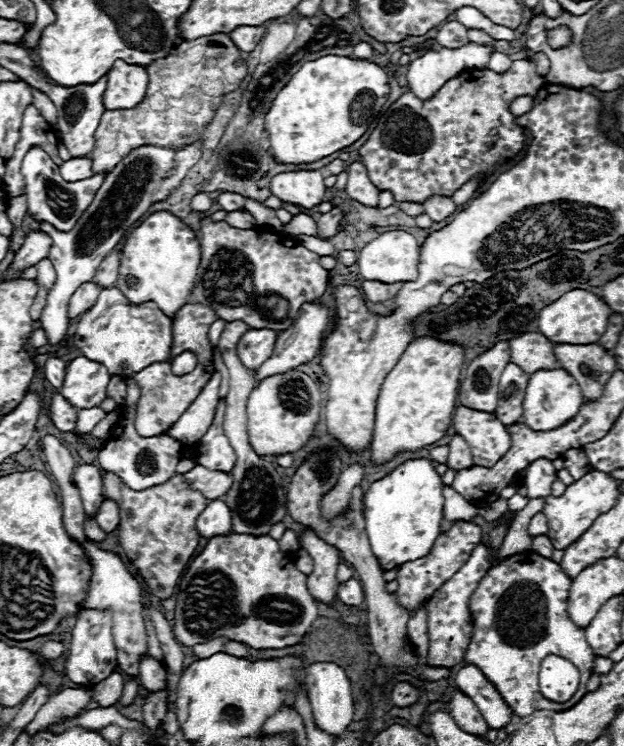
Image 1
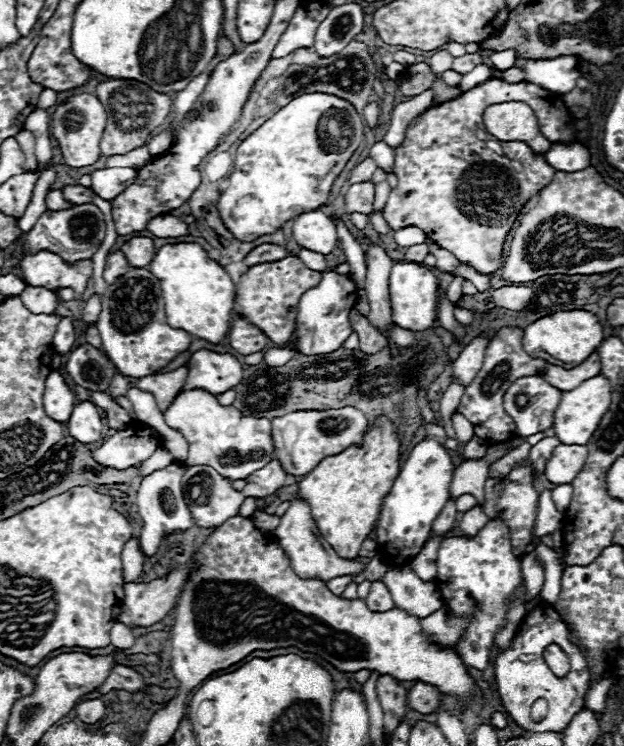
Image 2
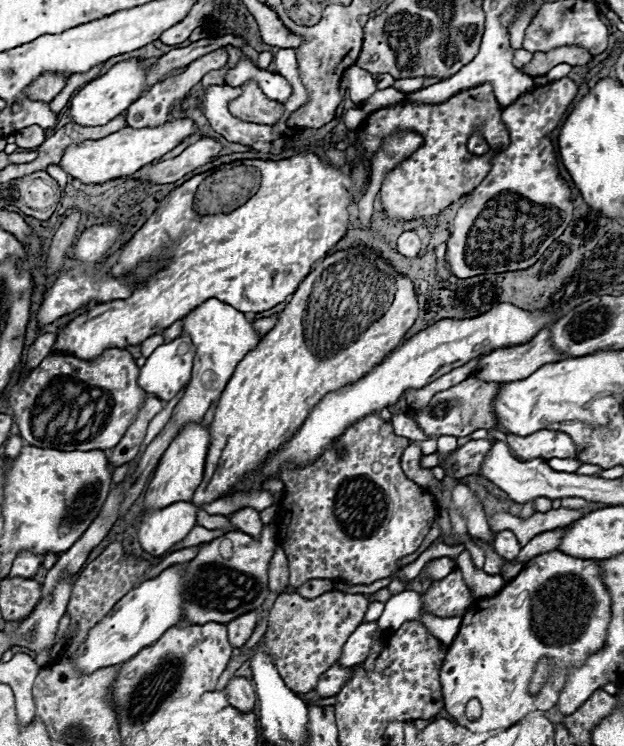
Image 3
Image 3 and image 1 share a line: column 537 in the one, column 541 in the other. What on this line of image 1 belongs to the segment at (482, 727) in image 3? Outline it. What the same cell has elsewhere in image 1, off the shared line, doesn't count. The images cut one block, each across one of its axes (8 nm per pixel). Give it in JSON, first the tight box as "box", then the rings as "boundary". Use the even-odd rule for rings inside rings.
{"box":[464,550,596,716],"boundary":[[[528,550],[492,566],[472,594],[470,610],[474,636],[464,658],[468,664],[476,664],[482,670],[516,716],[528,716],[538,710],[564,712],[588,694],[586,682],[592,676],[596,656],[586,642],[584,628],[576,626],[568,616],[568,590],[570,578],[560,570],[560,566]],[[550,654],[570,660],[580,672],[580,686],[564,704],[546,700],[538,688],[540,664]]]}

